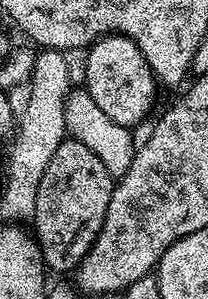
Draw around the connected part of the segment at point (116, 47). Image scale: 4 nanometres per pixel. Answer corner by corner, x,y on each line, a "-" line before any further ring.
105,34
97,38
87,47
88,59
84,62
83,85
94,96
94,104
110,116
110,120
118,120
118,124
129,128
136,125
147,116
156,102
158,83
152,74
146,56
134,44
134,40
124,38
120,34

